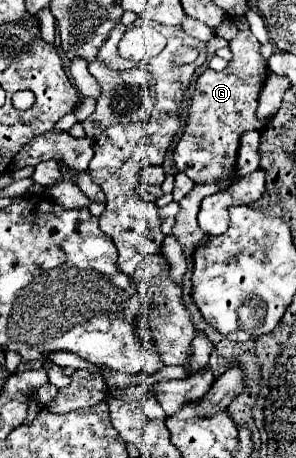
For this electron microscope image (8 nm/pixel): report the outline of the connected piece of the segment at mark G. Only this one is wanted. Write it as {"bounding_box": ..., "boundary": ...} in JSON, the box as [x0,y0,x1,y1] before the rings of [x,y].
{"bounding_box":[174,29,268,183],"boundary":[[[250,29],[238,31],[230,41],[230,51],[234,57],[224,71],[206,69],[198,75],[190,109],[186,113],[186,129],[174,149],[176,169],[186,173],[194,183],[230,181],[236,173],[242,133],[264,127],[256,117],[258,95],[268,77],[268,65],[260,55],[260,43]]]}

